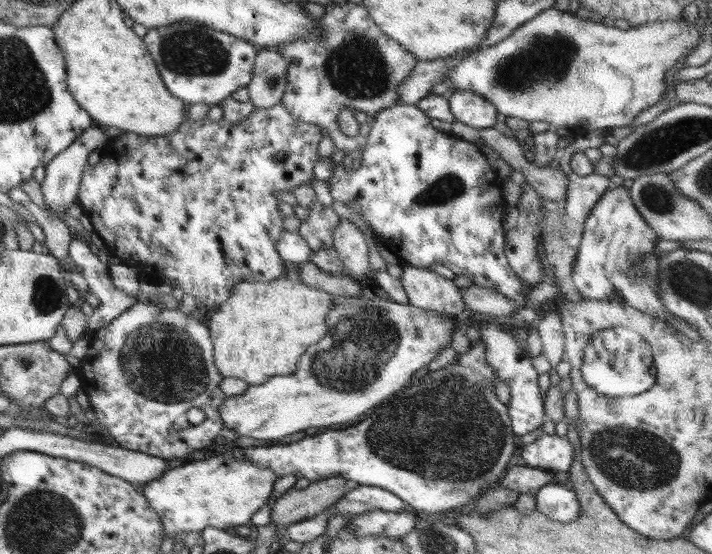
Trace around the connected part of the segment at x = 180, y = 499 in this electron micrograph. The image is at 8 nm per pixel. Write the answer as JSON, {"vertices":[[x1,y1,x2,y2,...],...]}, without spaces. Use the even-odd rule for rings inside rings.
{"vertices":[[224,453,204,460,174,464,160,478,140,488,150,507,160,515,165,536,183,532,200,533,208,526,231,530,252,525,254,514,268,502,278,473,268,467,240,461]]}

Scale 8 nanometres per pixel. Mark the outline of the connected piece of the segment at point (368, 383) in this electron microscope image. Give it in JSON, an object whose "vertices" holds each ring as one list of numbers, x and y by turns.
{"vertices":[[337,297,325,319,328,322,328,334,310,345,300,356,296,372,272,376,262,384,250,385,242,396,226,396,218,410,220,418,224,421,224,427,256,440,276,440,312,426,320,428,351,422,356,416,404,388,412,374,428,366,440,354,440,350,448,348,452,344,452,334,465,329,458,329,459,320,462,322,463,316,421,309,410,303,400,304,386,297,376,306,372,302,365,304,362,298]]}

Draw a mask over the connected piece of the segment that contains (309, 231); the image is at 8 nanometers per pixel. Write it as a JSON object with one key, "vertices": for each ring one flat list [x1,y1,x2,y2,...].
{"vertices":[[317,199,308,206,309,215,302,220,298,233,310,245,310,254,320,249,331,248,333,234,340,218,332,207,325,207]]}

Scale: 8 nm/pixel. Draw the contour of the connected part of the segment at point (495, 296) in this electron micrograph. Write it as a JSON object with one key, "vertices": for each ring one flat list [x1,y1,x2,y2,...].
{"vertices":[[471,285,462,288,462,297,467,306,467,313,493,314,498,317,510,317,518,312,518,303,506,297,498,290]]}

